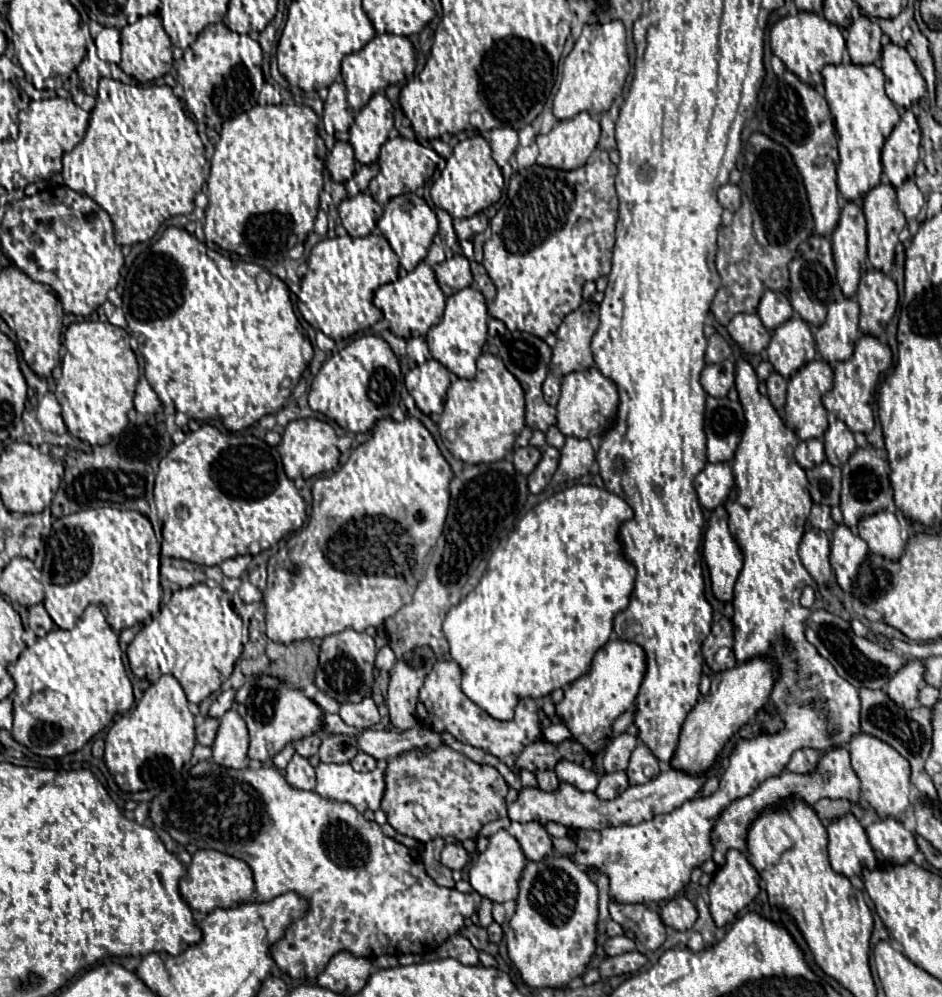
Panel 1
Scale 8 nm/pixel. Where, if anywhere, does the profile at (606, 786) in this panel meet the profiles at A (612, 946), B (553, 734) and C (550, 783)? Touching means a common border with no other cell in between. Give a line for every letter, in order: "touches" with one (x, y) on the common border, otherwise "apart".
A: apart
B: apart
C: apart

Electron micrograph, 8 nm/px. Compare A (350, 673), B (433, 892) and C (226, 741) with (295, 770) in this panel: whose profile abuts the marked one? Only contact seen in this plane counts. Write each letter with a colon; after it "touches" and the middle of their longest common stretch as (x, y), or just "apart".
A: apart
B: touches (295, 787)
C: apart

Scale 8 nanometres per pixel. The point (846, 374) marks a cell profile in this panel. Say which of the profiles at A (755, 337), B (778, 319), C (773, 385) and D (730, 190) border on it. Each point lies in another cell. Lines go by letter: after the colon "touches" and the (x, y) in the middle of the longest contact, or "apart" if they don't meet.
A: apart
B: apart
C: apart
D: apart

